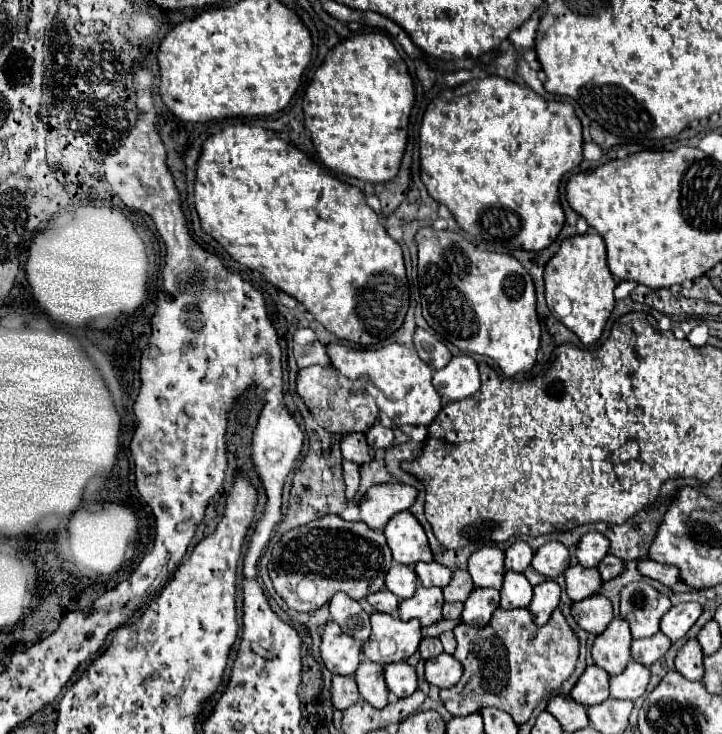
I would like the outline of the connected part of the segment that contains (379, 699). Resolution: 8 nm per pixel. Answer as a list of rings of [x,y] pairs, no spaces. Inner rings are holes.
[[[368,658],[360,660],[358,670],[354,672],[358,682],[360,696],[374,708],[388,704],[388,688],[384,684],[384,666],[378,662],[370,662]]]

